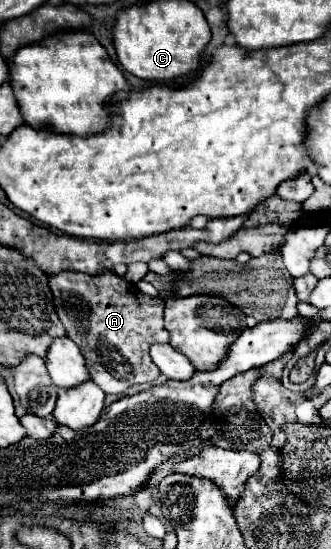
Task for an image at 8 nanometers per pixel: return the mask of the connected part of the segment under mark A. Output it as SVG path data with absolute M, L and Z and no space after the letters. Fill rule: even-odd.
M59 272L49 278L49 286L53 292L55 310L67 330L67 336L83 352L91 380L105 394L121 396L131 386L157 382L161 372L153 364L149 356L149 348L151 344L169 342L169 332L163 326L163 300L161 298L151 298L147 294L141 294L141 290L135 284L117 278L113 272L107 272L107 276L81 276L79 272Z

